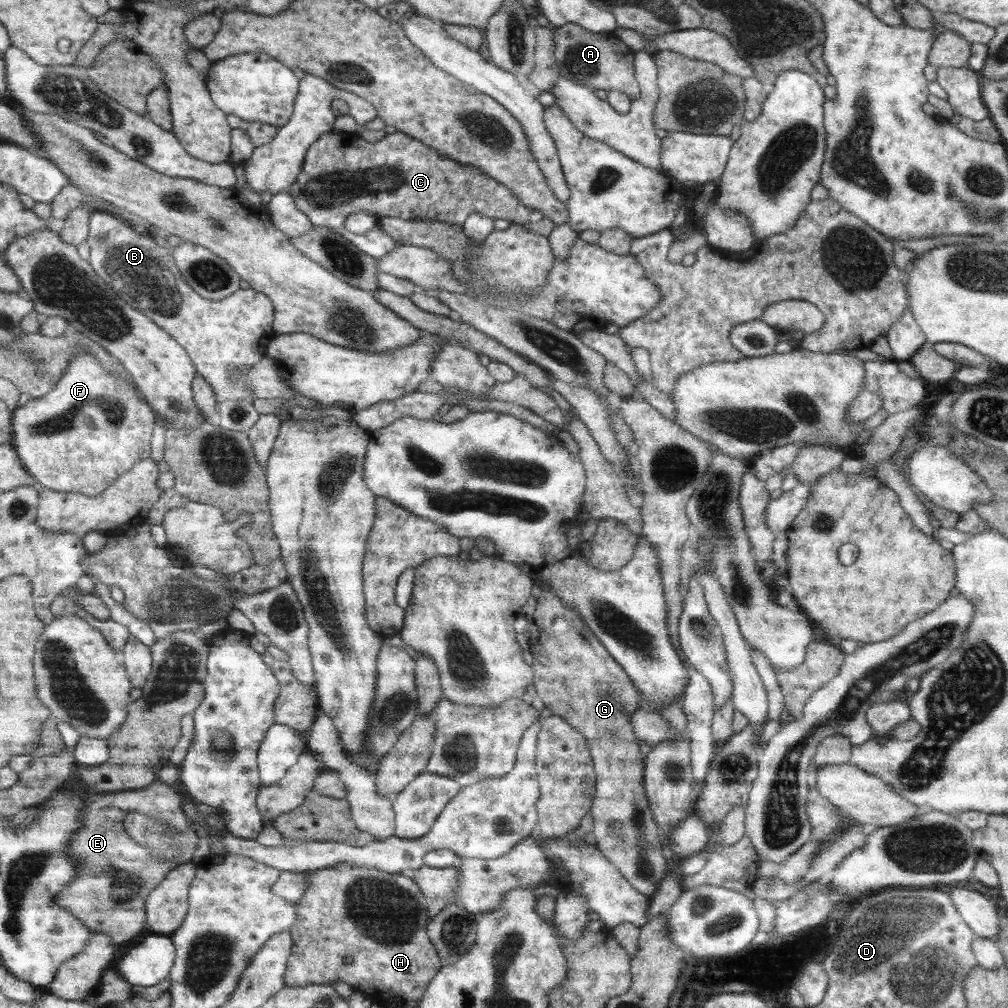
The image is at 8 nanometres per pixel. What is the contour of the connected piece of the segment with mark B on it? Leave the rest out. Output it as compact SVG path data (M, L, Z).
M104 210L93 211L89 218L88 246L91 248L89 264L94 273L114 290L114 293L128 303L132 308L138 309L148 316L154 323L170 335L180 346L186 349L192 364L198 374L205 378L207 384L217 397L220 404L224 401L246 400L252 402L250 390L244 384L234 384L229 377L231 368L245 368L249 370L267 352L267 346L276 334L273 330L274 309L273 304L262 292L256 290L236 290L230 296L214 301L206 300L198 295L186 282L182 272L174 265L172 246L158 245L154 235L142 231L140 228L130 228L126 222L128 216Z

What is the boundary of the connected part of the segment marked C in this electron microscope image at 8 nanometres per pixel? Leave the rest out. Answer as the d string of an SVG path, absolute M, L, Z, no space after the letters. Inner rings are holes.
M333 131L321 134L308 147L303 169L287 191L291 194L295 207L299 208L313 225L326 226L334 230L345 226L349 214L360 211L374 216L397 216L404 220L431 218L458 226L461 226L473 212L494 220L504 219L522 225L540 222L544 218L542 212L522 204L509 188L490 178L485 172L477 170L471 164L462 164L446 158L429 145L400 131L387 134L376 143L365 141L357 133Z

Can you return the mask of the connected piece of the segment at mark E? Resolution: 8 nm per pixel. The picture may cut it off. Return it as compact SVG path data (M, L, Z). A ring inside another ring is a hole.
M160 779L145 787L120 791L114 793L94 793L86 796L86 808L84 808L83 821L73 839L69 842L69 856L75 858L78 863L78 880L70 882L58 895L55 902L68 912L71 912L82 924L85 924L90 932L104 932L112 941L113 946L120 946L132 938L138 936L146 926L145 900L149 892L158 886L166 878L170 870L178 868L180 864L192 864L191 858L197 847L198 837L196 831L190 827L181 807L182 798L174 789ZM129 811L141 813L142 816L160 819L175 836L175 841L181 846L179 854L173 858L161 858L157 852L153 852L149 846L136 842L128 836L123 827L122 818Z

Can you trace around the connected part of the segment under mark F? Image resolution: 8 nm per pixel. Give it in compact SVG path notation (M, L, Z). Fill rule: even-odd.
M78 347L75 355L69 360L68 366L65 368L60 380L56 384L56 388L48 392L44 396L40 396L34 400L29 400L24 406L17 407L13 412L12 430L13 442L12 446L22 461L23 468L30 473L42 486L60 492L82 493L86 496L98 496L107 486L114 484L114 481L125 472L128 472L139 460L151 456L151 438L153 435L153 426L156 422L155 414L146 403L143 397L134 390L132 384L128 384L122 377L109 373L101 367L99 360L82 347Z

